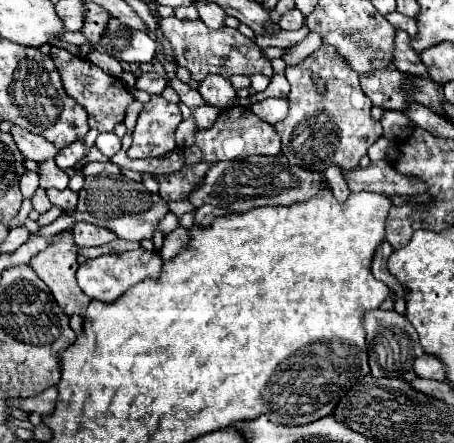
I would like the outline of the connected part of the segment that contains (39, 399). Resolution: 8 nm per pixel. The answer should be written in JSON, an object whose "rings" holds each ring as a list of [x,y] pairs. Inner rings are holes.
{"rings":[[[53,386],[35,397],[21,399],[16,406],[27,413],[38,413],[45,416],[54,411],[57,397],[57,386]]]}

